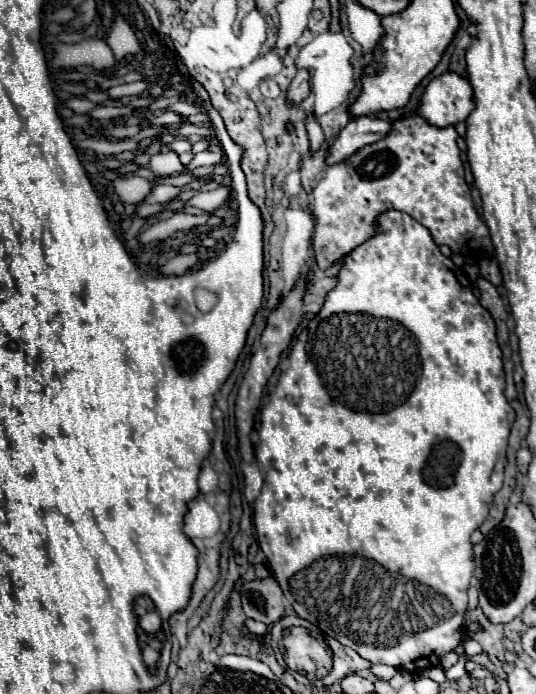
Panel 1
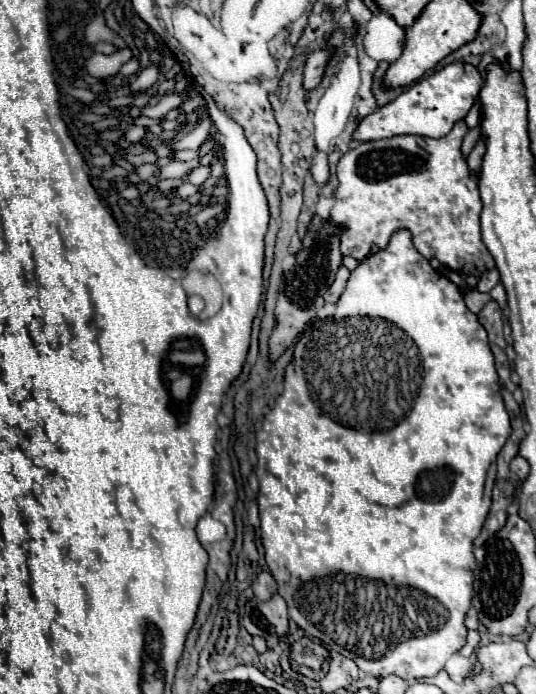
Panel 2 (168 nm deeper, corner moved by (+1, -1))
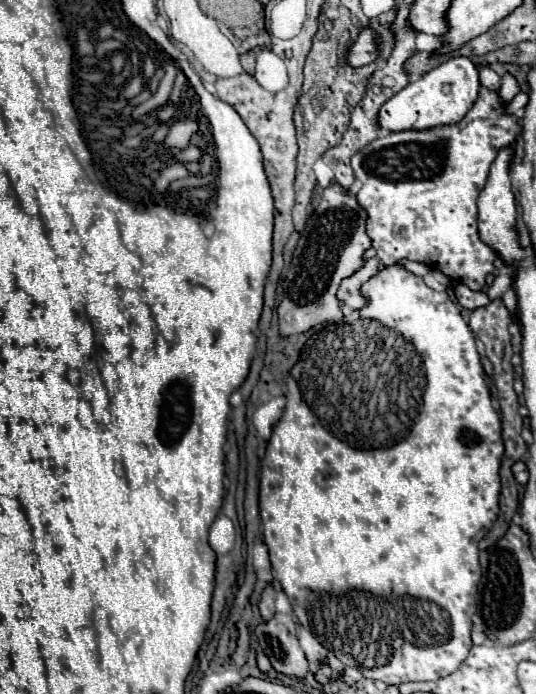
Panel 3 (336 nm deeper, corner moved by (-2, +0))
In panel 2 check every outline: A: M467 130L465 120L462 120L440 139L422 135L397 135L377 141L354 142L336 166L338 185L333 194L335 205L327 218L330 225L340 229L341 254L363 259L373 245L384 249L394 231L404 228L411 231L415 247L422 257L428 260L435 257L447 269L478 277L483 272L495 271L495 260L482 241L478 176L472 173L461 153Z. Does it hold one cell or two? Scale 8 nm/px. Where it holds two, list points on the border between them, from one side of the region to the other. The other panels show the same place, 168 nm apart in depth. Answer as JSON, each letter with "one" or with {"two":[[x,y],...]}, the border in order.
{"A":"one"}

